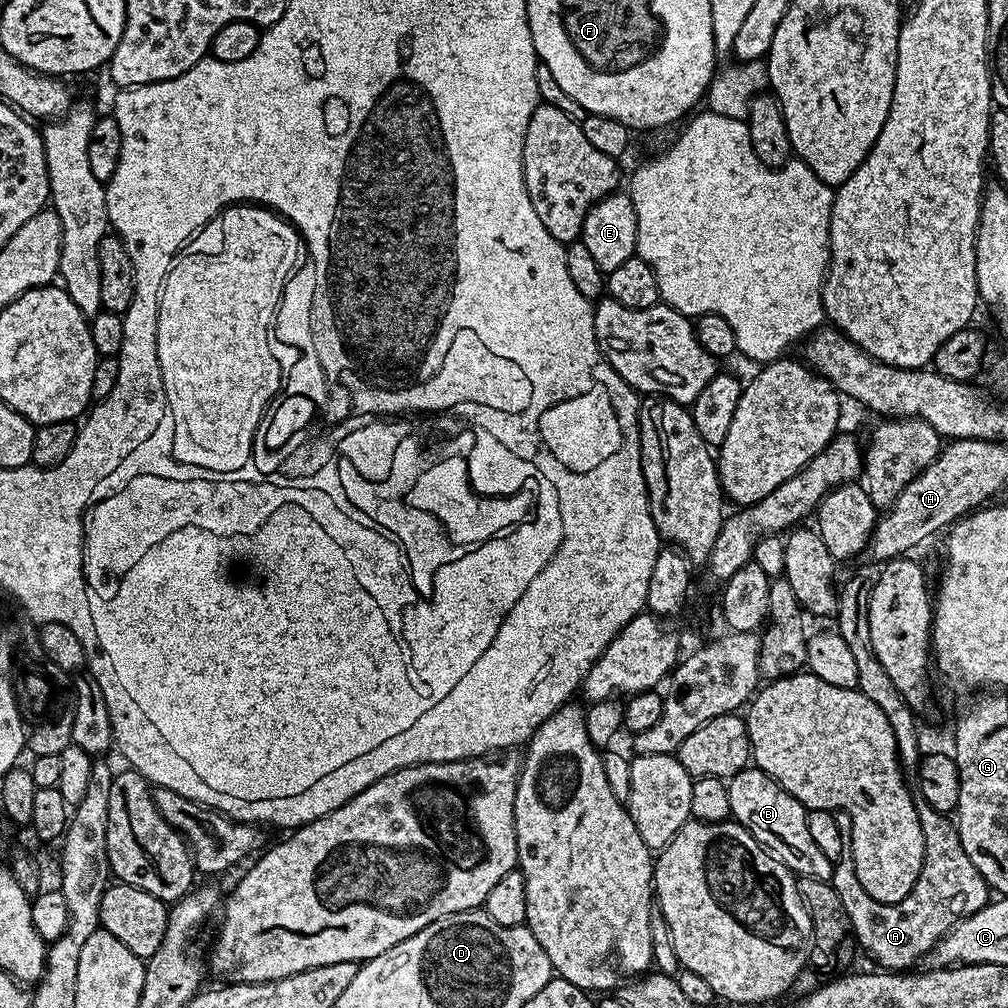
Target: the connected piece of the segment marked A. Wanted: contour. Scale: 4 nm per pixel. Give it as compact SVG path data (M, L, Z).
M927 806L920 808L920 821L922 822L922 834L924 835L924 865L918 874L918 882L910 890L910 894L906 894L906 898L902 898L902 902L898 902L897 904L883 904L874 898L870 898L870 894L866 894L866 890L862 890L862 886L858 882L858 874L854 870L851 851L844 851L842 858L835 861L832 866L832 878L830 882L834 886L834 890L838 890L838 898L842 901L842 906L846 910L846 918L850 918L855 943L859 945L859 947L861 944L861 946L864 947L878 963L880 963L877 965L884 970L908 970L913 966L919 965L916 963L918 963L919 960L923 961L925 957L927 957L929 950L931 950L931 948L935 946L935 944L937 944L941 938L958 923L959 920L965 920L967 916L974 914L978 910L982 910L990 903L990 889L988 883L986 883L982 878L982 874L978 874L978 866L974 866L974 862L970 862L970 857L966 855L966 850L962 850L962 842L956 833L955 823L953 823L945 813L935 812L933 808L929 808Z

